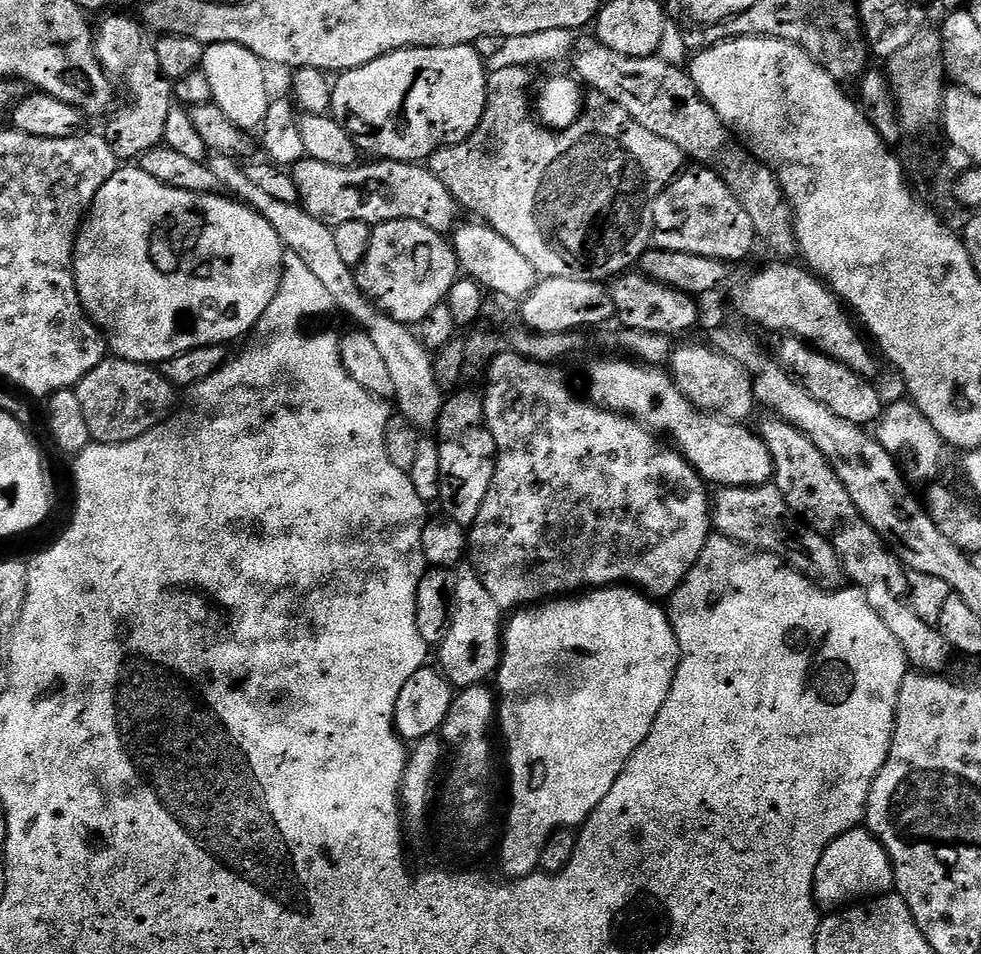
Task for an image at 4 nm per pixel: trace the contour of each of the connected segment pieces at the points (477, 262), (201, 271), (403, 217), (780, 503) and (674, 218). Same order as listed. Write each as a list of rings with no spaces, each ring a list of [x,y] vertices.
[[[461,223],[454,232],[456,263],[462,269],[463,275],[475,280],[481,288],[489,293],[508,294],[512,299],[523,301],[525,296],[536,289],[538,283],[538,273],[526,258],[526,252],[515,248],[510,242],[506,242],[506,238],[502,238],[502,234],[498,234],[487,224],[472,223],[476,224]]]
[[[117,167],[116,172],[106,182],[106,186],[98,190],[92,207],[88,209],[88,215],[80,226],[80,233],[76,236],[76,249],[72,255],[72,273],[76,279],[80,301],[92,323],[107,333],[109,349],[119,359],[156,366],[178,354],[186,354],[186,350],[211,344],[231,345],[231,340],[246,335],[251,328],[253,331],[259,325],[262,314],[268,309],[270,302],[280,291],[280,277],[284,275],[286,249],[278,234],[274,234],[274,226],[270,226],[270,222],[266,222],[266,218],[259,216],[251,206],[235,198],[210,192],[174,190],[170,186],[157,184],[147,178],[128,180],[128,172],[124,168],[127,167]]]
[[[307,158],[299,160],[290,168],[298,186],[299,203],[311,216],[329,226],[346,222],[362,222],[369,226],[411,222],[430,226],[432,232],[448,234],[461,223],[460,205],[442,178],[435,176],[423,163],[381,159],[368,162],[372,164],[364,163],[343,168]]]
[[[774,486],[721,487],[717,492],[719,494],[714,498],[714,524],[719,531],[743,542],[745,547],[789,558],[797,571],[814,582],[830,588],[843,585],[843,564],[831,539],[808,524],[801,513],[795,512],[780,490]]]
[[[707,170],[685,171],[657,198],[654,206],[657,249],[698,254],[725,262],[744,260],[758,244],[755,223],[720,176]]]

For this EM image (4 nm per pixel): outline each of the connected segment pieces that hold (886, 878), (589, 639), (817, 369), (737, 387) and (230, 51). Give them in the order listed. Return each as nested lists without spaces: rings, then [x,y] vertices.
[[[861,826],[844,832],[822,854],[816,867],[816,902],[824,910],[840,910],[865,898],[887,896],[896,883],[896,870],[884,845]]]
[[[609,586],[585,591],[579,598],[553,598],[535,606],[525,607],[513,615],[517,615],[513,620],[507,621],[502,637],[500,670],[494,677],[494,684],[498,689],[498,732],[499,735],[501,732],[502,735],[508,736],[504,744],[508,747],[508,776],[512,779],[512,809],[508,812],[508,825],[504,828],[504,837],[498,840],[500,868],[505,872],[505,877],[531,876],[541,867],[540,859],[552,833],[576,830],[585,824],[596,807],[606,798],[606,794],[610,794],[614,782],[618,782],[618,778],[624,773],[628,759],[652,732],[680,665],[680,643],[672,629],[672,622],[667,611],[656,604],[659,603],[655,599],[631,586]]]
[[[788,336],[780,344],[778,359],[797,380],[804,385],[805,390],[818,402],[830,406],[838,418],[846,418],[846,422],[854,422],[861,426],[872,426],[884,415],[885,401],[880,401],[880,392],[873,381],[860,376],[854,370],[842,366],[825,352],[818,352],[810,344],[799,340],[797,336]]]
[[[684,344],[675,349],[670,361],[670,372],[680,393],[702,412],[733,422],[748,422],[752,411],[758,408],[752,378],[742,365],[726,354],[704,344]]]
[[[210,44],[204,50],[202,71],[212,91],[211,103],[216,104],[222,110],[222,114],[226,114],[230,122],[234,122],[234,126],[256,130],[263,125],[270,103],[264,61],[258,59],[250,50],[246,50],[246,46]]]

